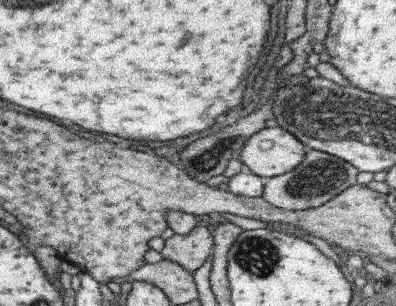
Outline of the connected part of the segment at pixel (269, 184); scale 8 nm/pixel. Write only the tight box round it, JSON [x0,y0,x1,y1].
[263,149,359,210]

